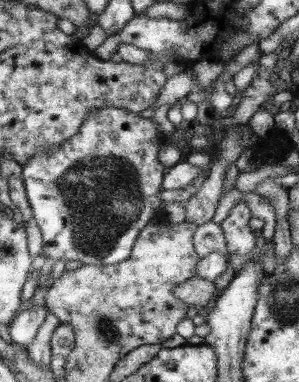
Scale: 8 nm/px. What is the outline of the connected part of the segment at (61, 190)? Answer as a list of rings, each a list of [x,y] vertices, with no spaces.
[[[102,107],[90,113],[80,131],[56,151],[36,153],[22,165],[28,203],[44,239],[42,252],[52,264],[57,260],[74,260],[83,265],[108,266],[130,258],[140,230],[160,207],[164,165],[158,161],[158,152],[163,137],[151,118],[122,107]]]

